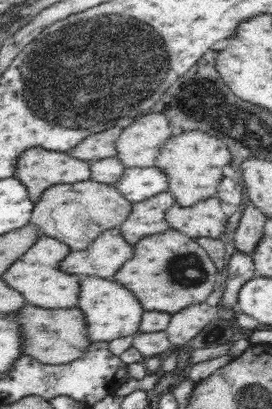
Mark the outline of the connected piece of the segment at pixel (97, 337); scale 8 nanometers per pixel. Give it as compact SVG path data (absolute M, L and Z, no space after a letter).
M98 276L81 277L79 293L79 308L84 312L87 321L89 338L94 342L110 342L119 337L133 336L140 329L142 307L137 295L114 279L104 279Z

